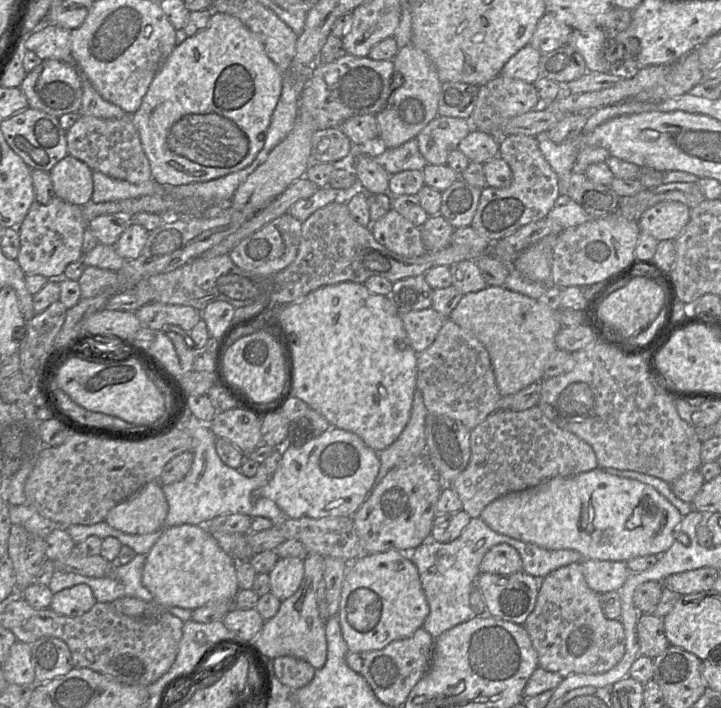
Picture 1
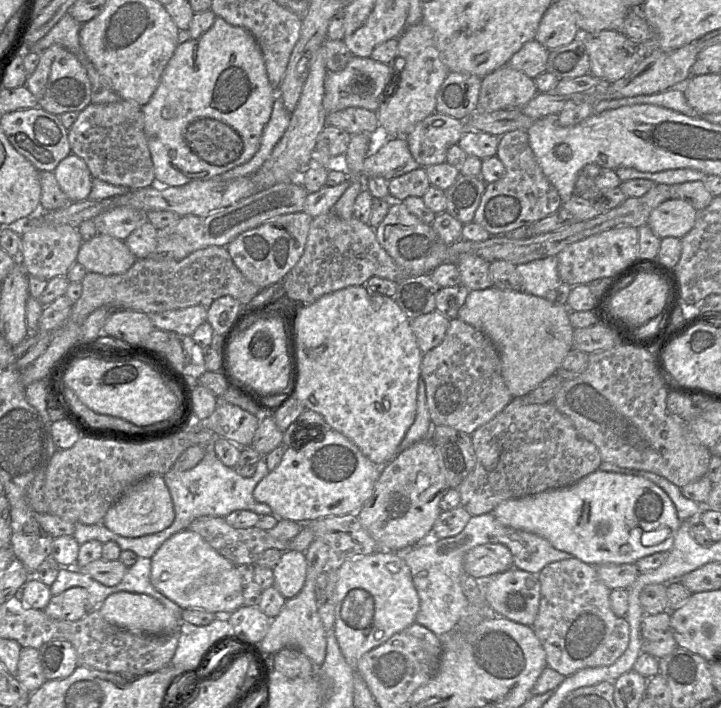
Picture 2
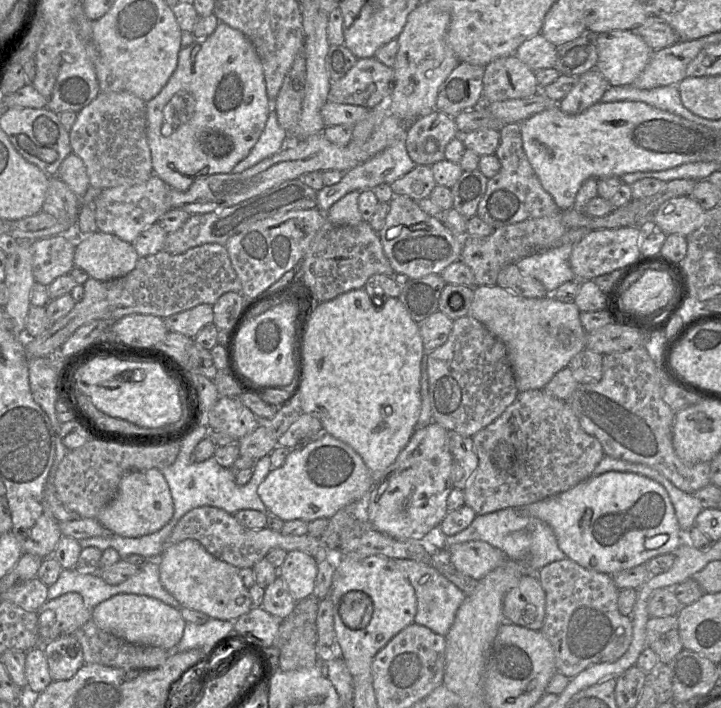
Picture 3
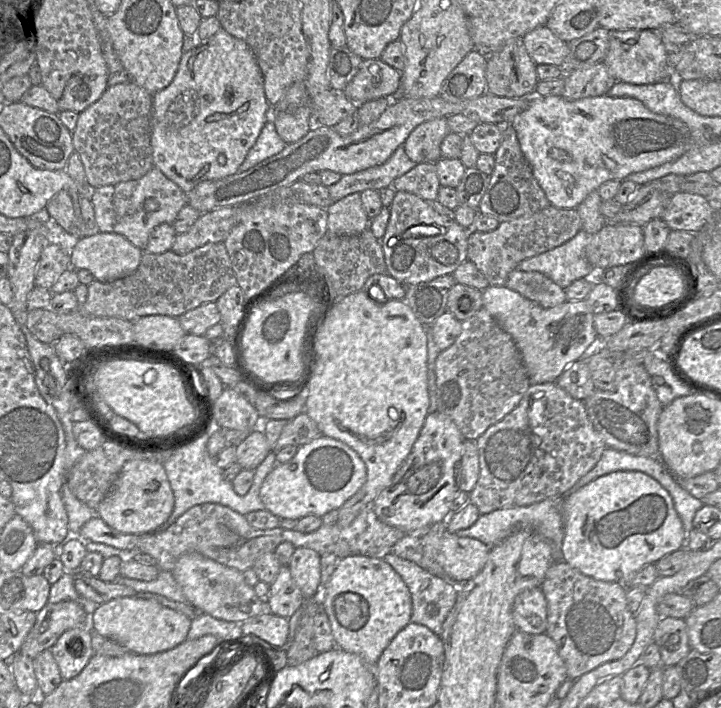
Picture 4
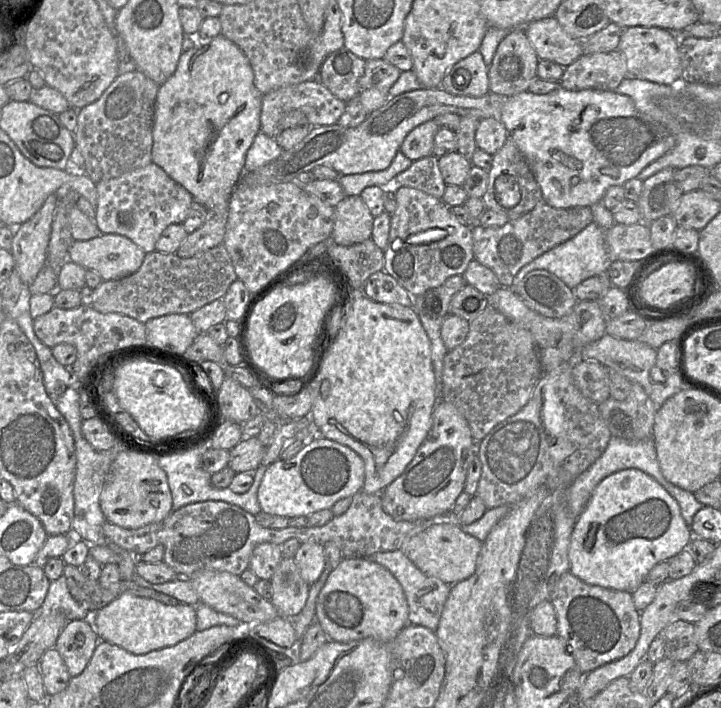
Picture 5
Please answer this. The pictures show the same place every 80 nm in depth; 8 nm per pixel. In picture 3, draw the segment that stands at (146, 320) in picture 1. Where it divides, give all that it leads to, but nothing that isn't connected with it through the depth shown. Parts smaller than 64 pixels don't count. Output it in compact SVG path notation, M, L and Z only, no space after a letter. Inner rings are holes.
M199 304L191 309L163 318L168 331L194 338L206 325L213 323L213 305Z

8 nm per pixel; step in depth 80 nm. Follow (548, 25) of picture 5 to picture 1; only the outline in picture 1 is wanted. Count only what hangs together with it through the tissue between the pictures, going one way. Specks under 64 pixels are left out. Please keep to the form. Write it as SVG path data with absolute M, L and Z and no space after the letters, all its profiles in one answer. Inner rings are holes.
M526 45L508 60L500 75L534 84L540 77L539 61L541 55L538 50Z

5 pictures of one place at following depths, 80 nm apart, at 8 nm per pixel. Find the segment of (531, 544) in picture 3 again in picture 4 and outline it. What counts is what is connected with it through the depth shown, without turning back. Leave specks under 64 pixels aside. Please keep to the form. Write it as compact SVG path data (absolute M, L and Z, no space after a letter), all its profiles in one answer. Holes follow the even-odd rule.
M551 498L529 506L512 506L497 509L487 514L480 514L472 526L458 530L456 534L461 537L478 539L489 548L492 548L520 530L535 531L544 536L552 546L554 562L562 560L561 547L564 539L564 519L561 519L558 513L558 505Z

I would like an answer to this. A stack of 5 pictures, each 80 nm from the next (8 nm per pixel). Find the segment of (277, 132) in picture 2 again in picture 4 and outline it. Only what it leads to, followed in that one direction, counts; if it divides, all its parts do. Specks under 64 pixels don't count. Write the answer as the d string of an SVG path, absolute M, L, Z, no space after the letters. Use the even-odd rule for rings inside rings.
M269 116L269 120L262 128L255 144L248 151L238 172L244 172L263 160L278 154L286 147L286 145L287 143L285 143L277 134L275 123Z

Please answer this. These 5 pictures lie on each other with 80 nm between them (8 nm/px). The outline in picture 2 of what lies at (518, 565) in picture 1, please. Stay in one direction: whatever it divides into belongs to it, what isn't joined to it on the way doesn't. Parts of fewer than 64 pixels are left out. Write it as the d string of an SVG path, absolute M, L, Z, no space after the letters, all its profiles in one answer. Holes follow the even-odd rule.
M486 543L468 551L463 566L466 574L484 581L489 576L513 568L514 563L512 553L505 545Z

